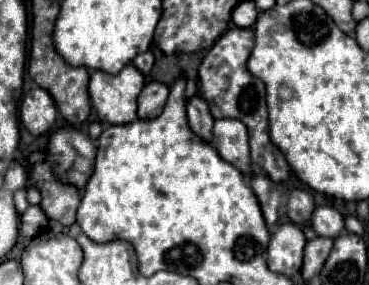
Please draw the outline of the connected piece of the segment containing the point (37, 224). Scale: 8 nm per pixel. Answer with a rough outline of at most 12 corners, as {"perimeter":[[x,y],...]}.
{"perimeter":[[30,205],[20,215],[20,235],[36,237],[48,217],[40,205]]}

